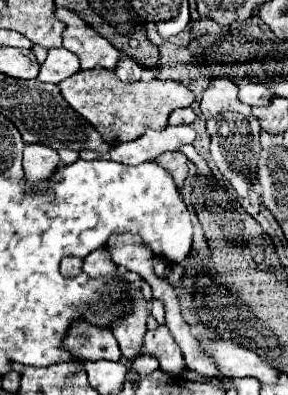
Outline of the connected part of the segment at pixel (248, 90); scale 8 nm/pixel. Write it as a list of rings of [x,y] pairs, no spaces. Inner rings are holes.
[[[242,82],[238,86],[238,98],[244,104],[250,106],[268,106],[272,100],[272,92],[264,84],[252,84],[252,82]]]

